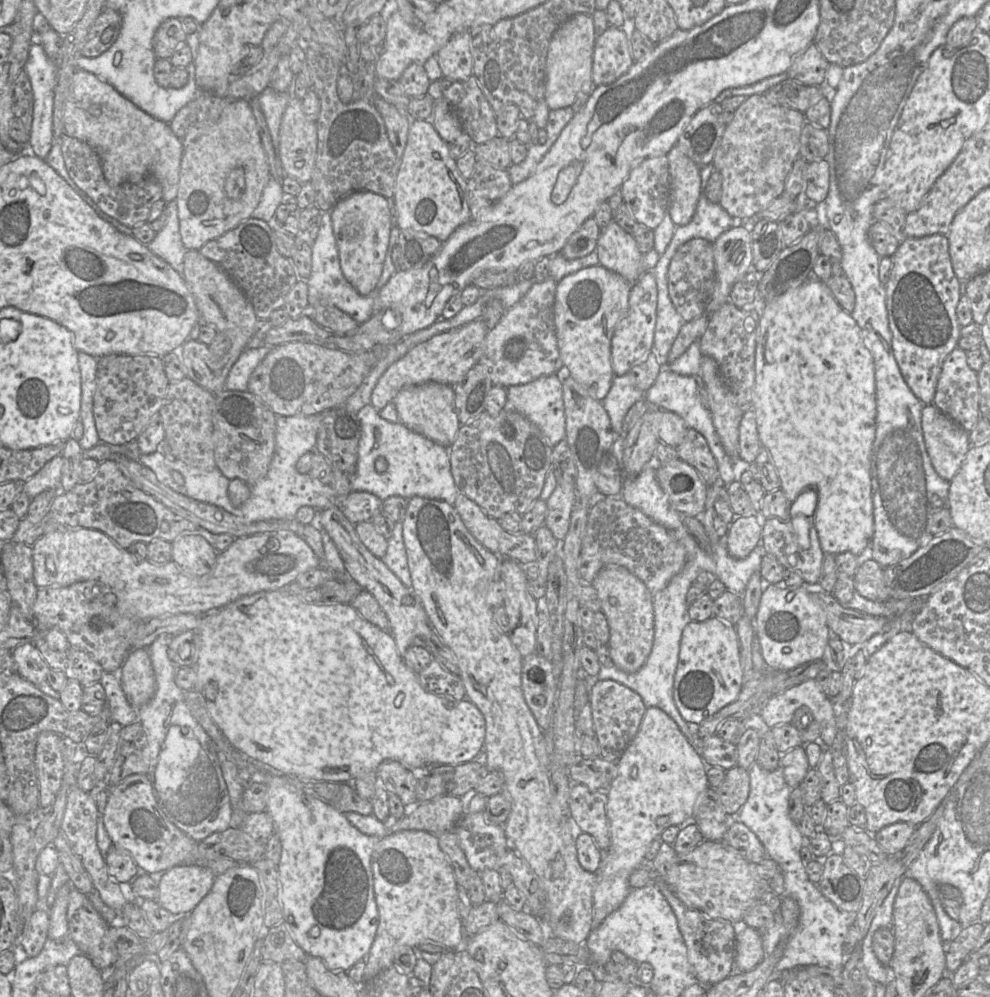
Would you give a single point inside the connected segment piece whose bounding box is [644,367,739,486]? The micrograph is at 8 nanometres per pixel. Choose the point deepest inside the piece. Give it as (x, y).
(672, 392)

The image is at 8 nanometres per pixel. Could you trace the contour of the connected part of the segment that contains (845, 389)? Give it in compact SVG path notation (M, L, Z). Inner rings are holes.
M811 278L765 305L758 324L752 409L756 415L761 444L772 455L781 480L780 489L783 490L789 503L794 503L798 496L807 490L812 490L817 496L813 517L823 552L833 555L851 552L859 557L862 554L866 554L866 549L870 546L874 534L874 508L871 484L871 451L876 433L874 361L870 351L864 345L862 332L857 322L851 314L841 308L824 281Z

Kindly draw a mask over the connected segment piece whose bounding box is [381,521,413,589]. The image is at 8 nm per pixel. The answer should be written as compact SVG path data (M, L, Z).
M402 521L395 522L392 535L388 539L386 554L381 559L406 587L413 588L406 547L403 540Z

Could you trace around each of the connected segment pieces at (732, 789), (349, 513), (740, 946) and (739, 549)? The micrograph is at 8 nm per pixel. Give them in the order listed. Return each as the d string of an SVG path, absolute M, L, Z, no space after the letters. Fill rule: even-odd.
M734 766L726 771L725 779L716 789L724 810L729 815L736 815L746 802L750 790L747 770Z
M352 491L338 500L338 507L343 515L353 524L371 521L381 510L382 500L366 491Z
M744 923L739 924L736 935L735 970L750 971L764 958L761 932Z
M756 513L751 516L735 516L729 525L725 546L731 557L746 558L761 541L763 519Z

